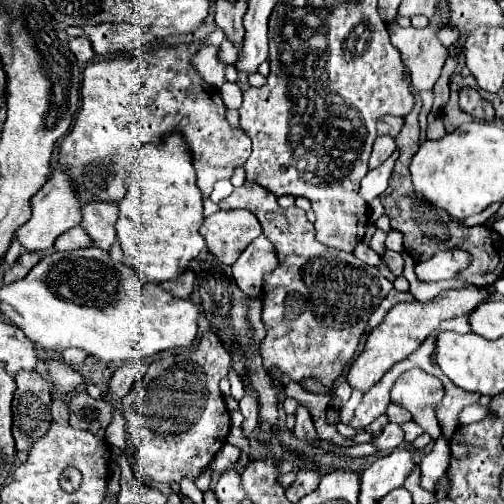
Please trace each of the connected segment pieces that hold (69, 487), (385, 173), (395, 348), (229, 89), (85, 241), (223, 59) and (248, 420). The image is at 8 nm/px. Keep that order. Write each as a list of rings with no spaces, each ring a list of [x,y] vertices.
[[[67,467],[67,469],[63,471],[59,483],[61,483],[61,487],[63,487],[65,491],[75,491],[75,489],[79,489],[81,475],[79,475],[79,471],[77,471],[75,467]]]
[[[387,159],[381,167],[371,169],[371,171],[363,177],[359,195],[361,195],[367,203],[371,203],[375,197],[379,197],[379,195],[387,189],[387,183],[389,183],[389,177],[391,177],[391,167],[393,167],[393,159]]]
[[[465,287],[465,289],[449,289],[449,291],[441,291],[437,297],[421,303],[421,301],[409,301],[409,303],[399,303],[395,305],[385,321],[381,325],[377,325],[365,343],[363,353],[355,359],[355,363],[349,369],[347,381],[351,387],[357,387],[359,391],[367,391],[367,387],[375,385],[377,381],[381,381],[381,377],[401,359],[405,359],[407,355],[411,355],[411,351],[415,351],[415,347],[419,347],[423,343],[423,339],[427,335],[431,335],[431,331],[437,329],[437,325],[445,319],[453,319],[459,315],[469,315],[471,311],[475,311],[481,303],[487,303],[491,299],[491,293],[487,289],[479,289],[479,287]]]
[[[223,83],[221,89],[219,89],[219,93],[221,93],[221,99],[223,99],[223,103],[225,103],[227,109],[239,109],[241,107],[243,93],[241,93],[241,89],[239,89],[237,83]]]
[[[77,225],[71,231],[65,231],[63,235],[59,235],[59,239],[55,241],[55,249],[59,251],[69,251],[69,249],[83,249],[83,247],[91,247],[91,239],[87,237],[87,233]]]
[[[225,39],[225,41],[221,43],[221,47],[219,47],[219,63],[225,63],[225,65],[235,65],[235,61],[237,61],[235,45],[233,45],[229,39]]]
[[[245,387],[245,395],[243,395],[243,399],[239,401],[239,407],[241,407],[241,413],[243,413],[243,417],[245,417],[245,421],[243,421],[243,431],[249,435],[249,433],[255,429],[255,425],[257,425],[259,395],[257,395],[253,389]]]

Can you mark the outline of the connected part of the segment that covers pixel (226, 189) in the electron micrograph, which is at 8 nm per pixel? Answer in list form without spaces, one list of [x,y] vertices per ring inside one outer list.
[[[223,179],[223,181],[215,183],[215,187],[213,187],[209,199],[211,199],[213,203],[219,203],[219,201],[223,201],[225,197],[229,197],[231,193],[233,193],[233,185],[231,185],[231,181],[229,181],[229,179]]]

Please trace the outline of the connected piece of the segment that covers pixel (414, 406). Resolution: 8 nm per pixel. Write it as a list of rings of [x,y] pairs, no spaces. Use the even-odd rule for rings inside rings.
[[[419,369],[405,371],[391,389],[391,403],[397,403],[413,413],[413,419],[431,439],[441,435],[439,421],[435,419],[435,403],[443,399],[443,385],[435,375]]]

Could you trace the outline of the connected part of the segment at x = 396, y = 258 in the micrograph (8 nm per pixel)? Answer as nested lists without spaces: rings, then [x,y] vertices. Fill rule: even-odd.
[[[385,251],[385,263],[387,263],[387,267],[393,271],[393,275],[395,277],[399,277],[401,273],[403,273],[403,269],[405,269],[405,261],[403,261],[403,257],[399,255],[399,253],[393,253],[393,251]]]

